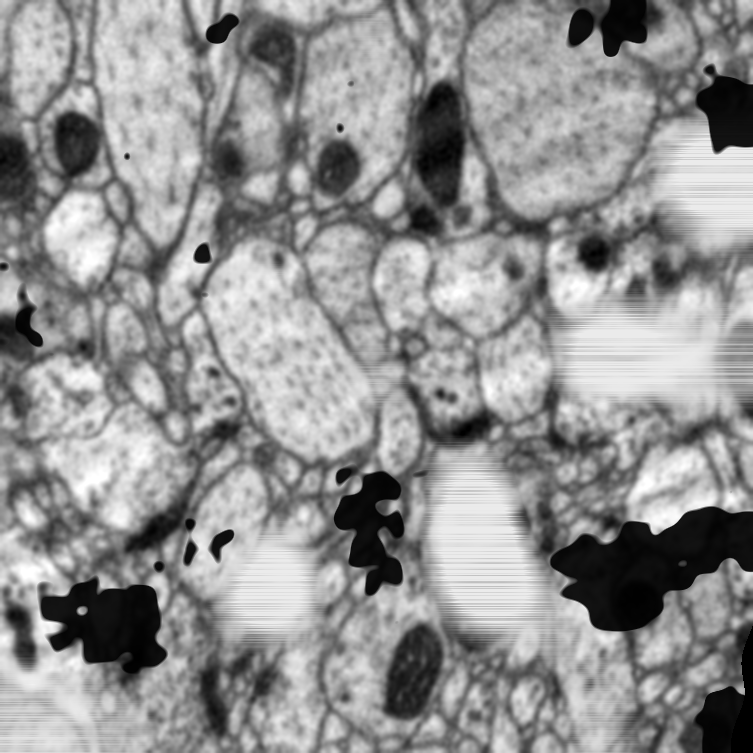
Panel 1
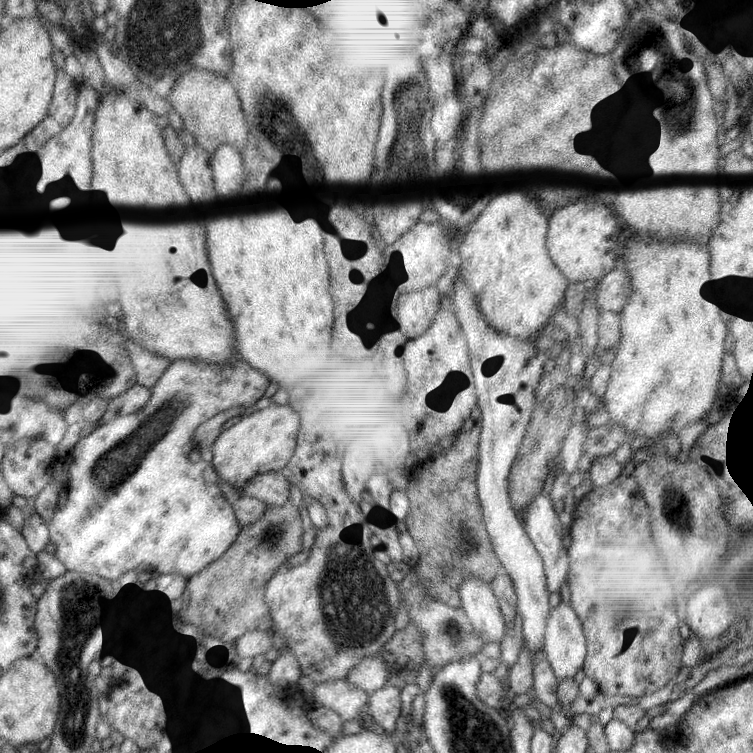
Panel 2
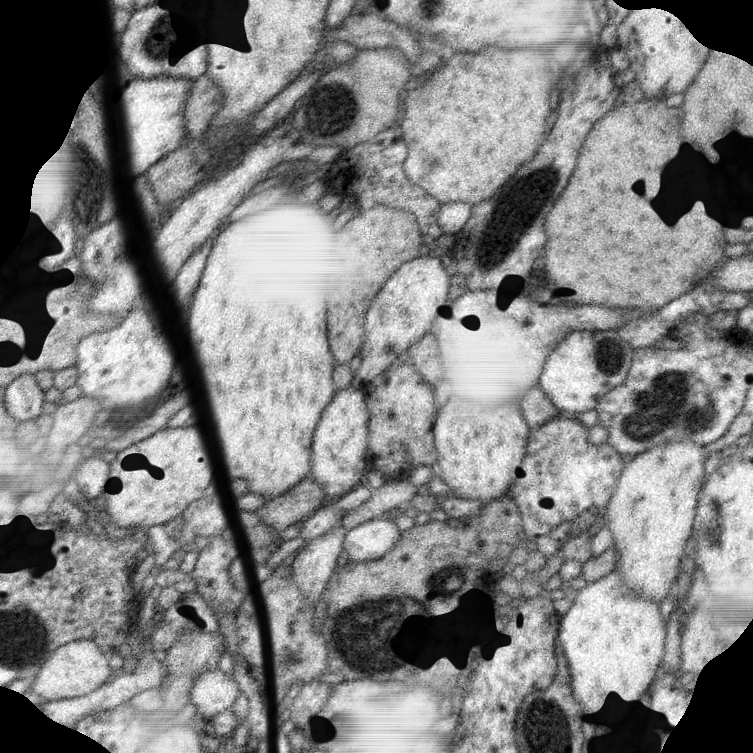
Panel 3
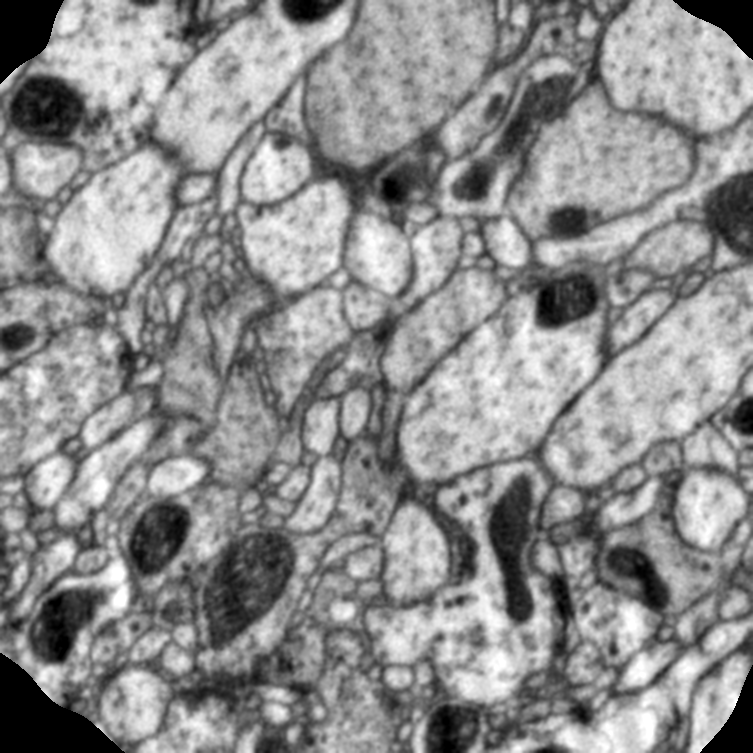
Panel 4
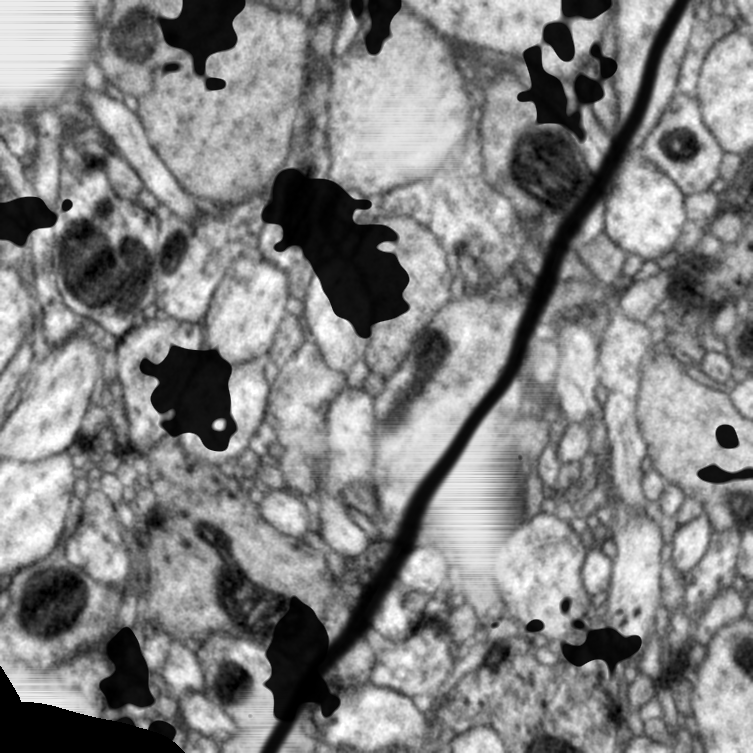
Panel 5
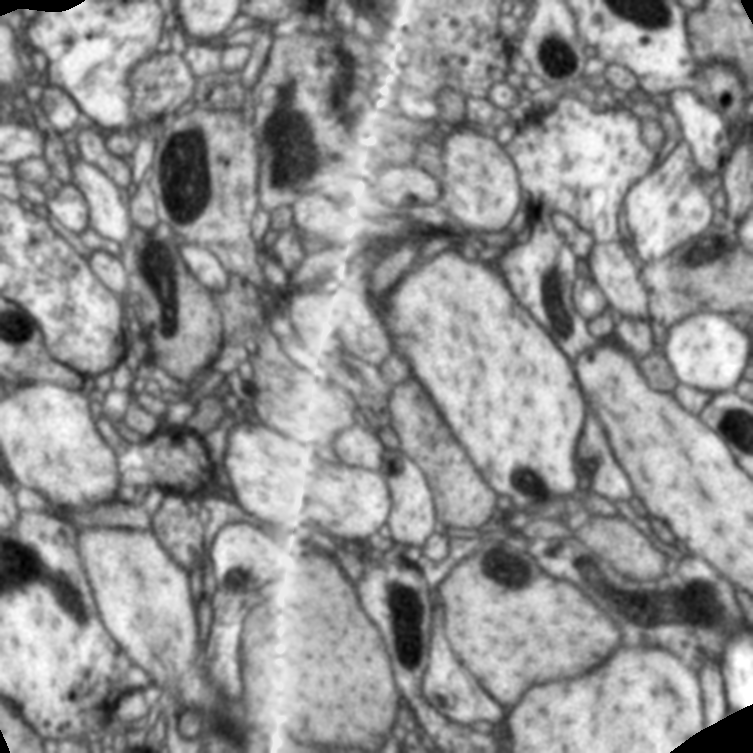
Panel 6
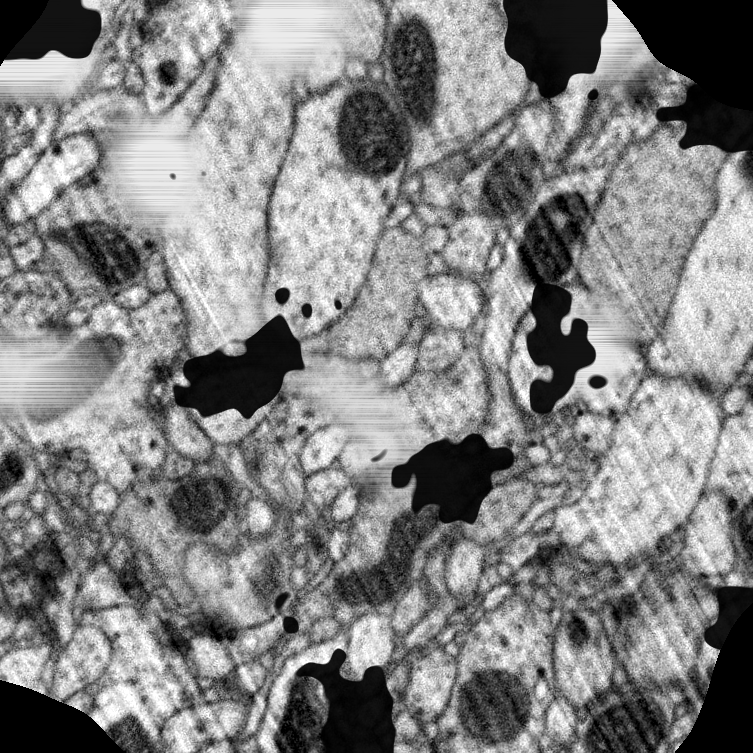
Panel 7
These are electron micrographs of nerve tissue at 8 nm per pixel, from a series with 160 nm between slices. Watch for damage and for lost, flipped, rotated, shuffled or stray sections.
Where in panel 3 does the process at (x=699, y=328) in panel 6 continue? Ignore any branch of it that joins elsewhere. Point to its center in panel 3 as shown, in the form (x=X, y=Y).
(x=140, y=125)

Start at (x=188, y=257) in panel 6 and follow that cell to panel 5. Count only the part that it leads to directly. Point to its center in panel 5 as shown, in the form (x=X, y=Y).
(x=285, y=513)

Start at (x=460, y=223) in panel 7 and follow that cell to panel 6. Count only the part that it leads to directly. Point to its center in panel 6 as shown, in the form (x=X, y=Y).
(x=412, y=519)

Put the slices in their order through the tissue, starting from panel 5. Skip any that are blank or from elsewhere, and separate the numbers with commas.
5, 3, 1, 6, 4, 2, 7

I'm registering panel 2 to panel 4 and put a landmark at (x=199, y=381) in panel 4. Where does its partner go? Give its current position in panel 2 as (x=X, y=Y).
(x=504, y=497)

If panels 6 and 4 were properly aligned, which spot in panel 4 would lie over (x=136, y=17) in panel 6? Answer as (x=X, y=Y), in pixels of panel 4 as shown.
(x=64, y=694)

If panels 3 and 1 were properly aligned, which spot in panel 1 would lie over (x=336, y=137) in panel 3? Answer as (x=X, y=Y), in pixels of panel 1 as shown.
(x=253, y=186)

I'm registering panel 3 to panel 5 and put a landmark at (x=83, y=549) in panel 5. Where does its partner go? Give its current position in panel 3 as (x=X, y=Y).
(x=541, y=676)

